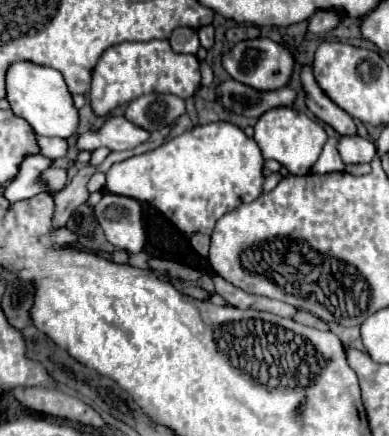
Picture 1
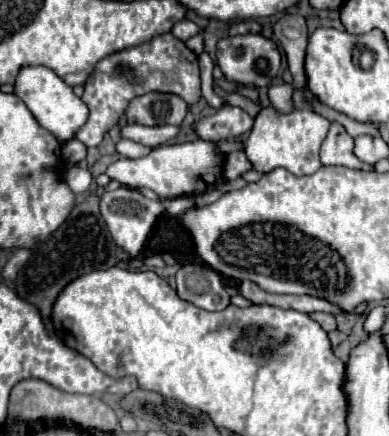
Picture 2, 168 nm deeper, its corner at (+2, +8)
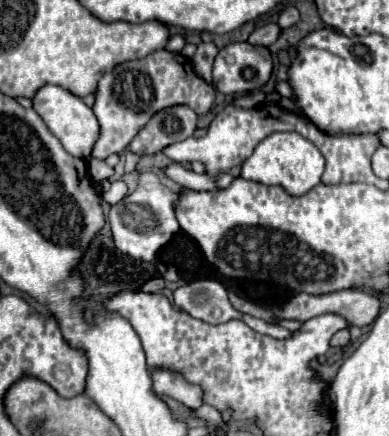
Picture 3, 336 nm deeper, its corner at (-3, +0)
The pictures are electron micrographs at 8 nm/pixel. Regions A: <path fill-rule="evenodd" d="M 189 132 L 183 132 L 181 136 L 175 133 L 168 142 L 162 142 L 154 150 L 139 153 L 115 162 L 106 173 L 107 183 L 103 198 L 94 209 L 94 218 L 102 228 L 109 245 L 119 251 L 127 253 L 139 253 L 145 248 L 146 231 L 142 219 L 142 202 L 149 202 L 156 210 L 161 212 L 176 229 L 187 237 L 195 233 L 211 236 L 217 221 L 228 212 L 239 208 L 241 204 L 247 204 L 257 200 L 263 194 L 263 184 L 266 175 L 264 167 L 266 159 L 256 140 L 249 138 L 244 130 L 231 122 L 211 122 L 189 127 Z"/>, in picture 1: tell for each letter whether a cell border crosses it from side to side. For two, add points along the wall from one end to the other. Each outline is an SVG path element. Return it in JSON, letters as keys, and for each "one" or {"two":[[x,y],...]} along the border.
{"A":{"two":[[105,192],[126,195],[140,202]]}}

